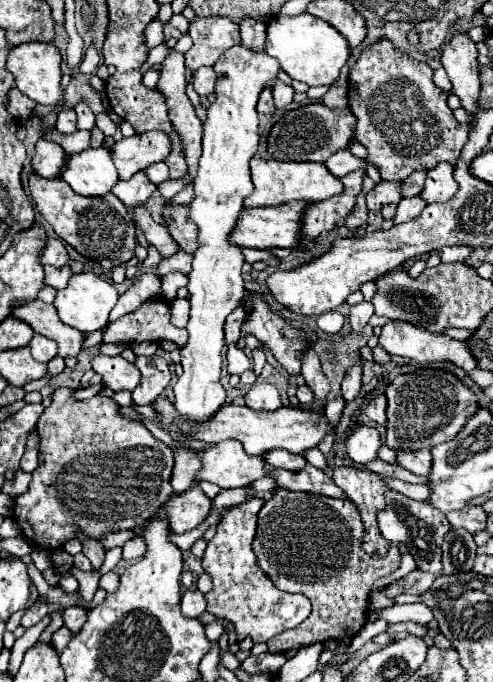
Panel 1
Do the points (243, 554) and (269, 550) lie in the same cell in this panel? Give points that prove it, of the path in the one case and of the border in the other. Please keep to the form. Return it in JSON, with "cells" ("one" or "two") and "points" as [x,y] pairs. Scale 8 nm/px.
{"cells":"two","points":[[266,502],[261,510],[259,510],[256,534],[252,543],[257,562],[261,570],[267,574],[271,582],[279,590],[303,594]]}

